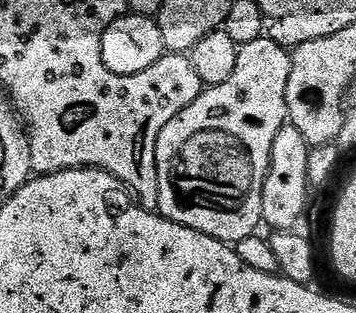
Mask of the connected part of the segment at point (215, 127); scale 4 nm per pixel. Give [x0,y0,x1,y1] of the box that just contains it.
[156,37,292,245]

